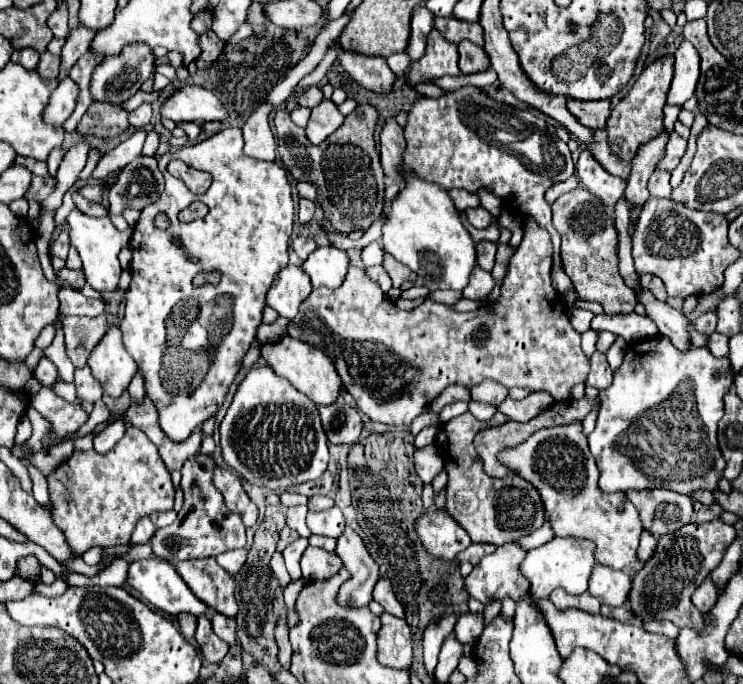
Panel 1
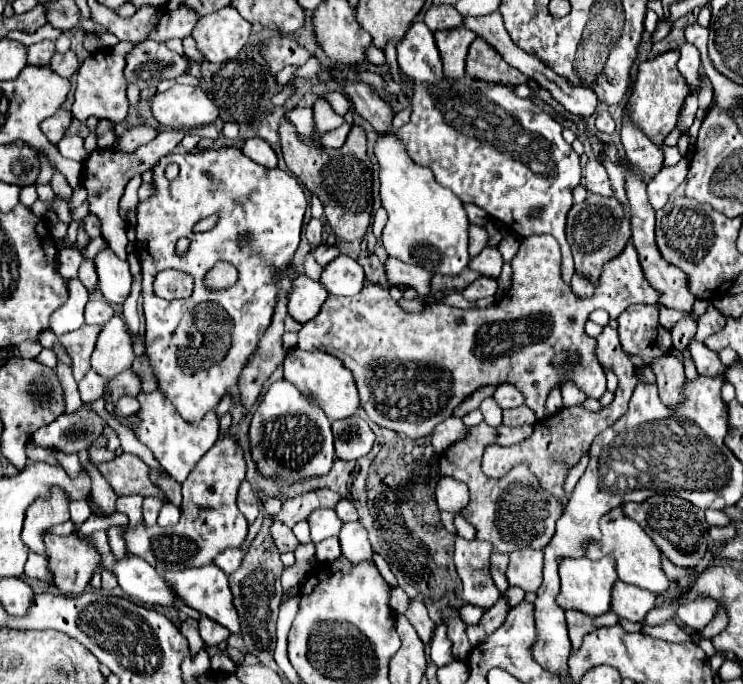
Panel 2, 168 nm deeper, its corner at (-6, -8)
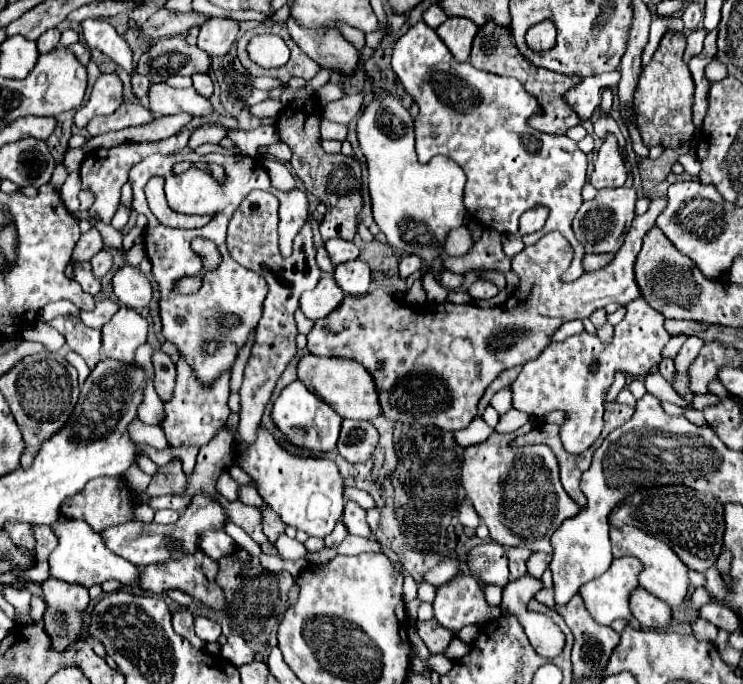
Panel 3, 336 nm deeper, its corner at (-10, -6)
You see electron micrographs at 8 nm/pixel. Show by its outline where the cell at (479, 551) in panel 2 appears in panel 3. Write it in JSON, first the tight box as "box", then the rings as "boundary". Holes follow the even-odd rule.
{"box":[466,541,508,585],"boundary":[[[486,541],[470,551],[466,565],[474,577],[488,585],[506,585],[508,583],[508,561],[506,549],[494,541]]]}

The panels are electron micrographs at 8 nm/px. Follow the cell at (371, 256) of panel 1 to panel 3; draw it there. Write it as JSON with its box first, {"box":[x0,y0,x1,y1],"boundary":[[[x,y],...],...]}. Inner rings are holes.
{"box":[442,271,464,289],"boundary":[[[444,271],[442,273],[442,285],[446,289],[458,289],[464,285],[464,275],[456,275],[456,273],[450,273],[450,271]]]}

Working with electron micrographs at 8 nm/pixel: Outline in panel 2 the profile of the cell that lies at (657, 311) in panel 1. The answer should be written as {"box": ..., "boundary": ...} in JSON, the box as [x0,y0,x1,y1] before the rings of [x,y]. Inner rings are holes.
{"box":[686,339,726,375],"boundary":[[[690,339],[686,349],[690,351],[690,357],[696,363],[696,369],[700,375],[724,375],[726,367],[720,363],[718,355],[714,351],[710,351],[704,343]]]}

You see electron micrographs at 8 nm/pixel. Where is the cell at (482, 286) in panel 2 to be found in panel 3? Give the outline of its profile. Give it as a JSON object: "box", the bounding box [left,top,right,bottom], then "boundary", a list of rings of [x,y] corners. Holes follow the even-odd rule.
{"box":[468,277,498,301],"boundary":[[[478,277],[478,279],[470,285],[468,293],[472,295],[472,299],[478,301],[478,299],[492,299],[492,297],[496,297],[498,289],[496,289],[496,285],[494,285],[492,281],[488,281],[486,277]]]}

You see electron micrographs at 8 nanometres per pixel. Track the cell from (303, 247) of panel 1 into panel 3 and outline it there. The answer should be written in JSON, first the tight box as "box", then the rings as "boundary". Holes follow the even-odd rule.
{"box":[326,239,360,267],"boundary":[[[344,239],[326,241],[326,249],[330,253],[334,267],[340,265],[340,263],[346,263],[346,261],[354,261],[360,255],[360,249],[352,241],[344,241]]]}

